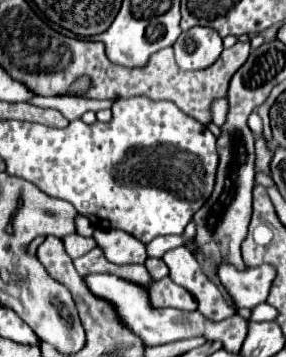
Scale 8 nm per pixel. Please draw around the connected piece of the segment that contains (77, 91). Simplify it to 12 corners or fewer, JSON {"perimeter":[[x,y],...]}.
{"perimeter":[[81,75],[71,83],[69,95],[83,97],[91,79]]}

